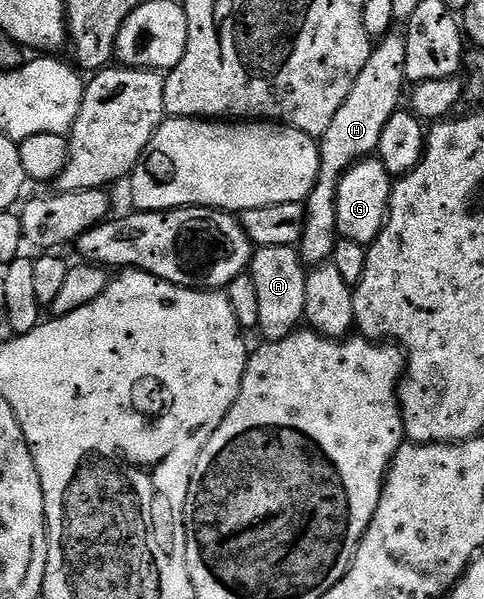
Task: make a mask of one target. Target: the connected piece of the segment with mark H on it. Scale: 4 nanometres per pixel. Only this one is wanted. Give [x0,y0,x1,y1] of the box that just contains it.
[300,33,407,265]

